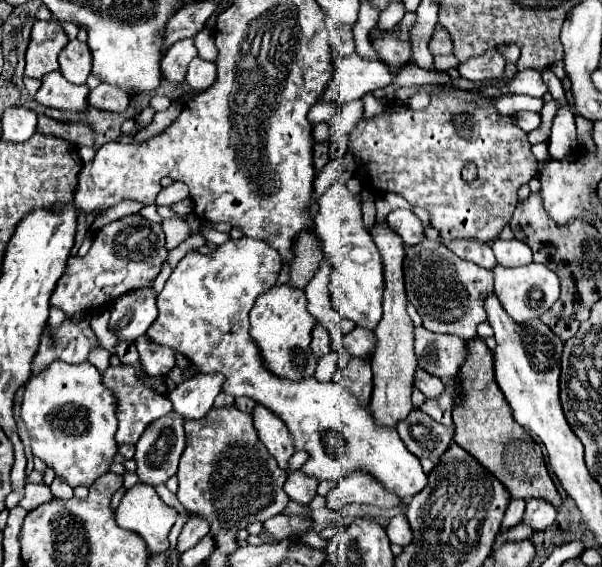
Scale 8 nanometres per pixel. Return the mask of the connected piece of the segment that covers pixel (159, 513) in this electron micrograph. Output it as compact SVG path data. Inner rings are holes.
M134 485L122 497L116 509L116 523L124 529L138 533L150 551L170 547L168 533L176 521L176 509L168 507L154 487Z

